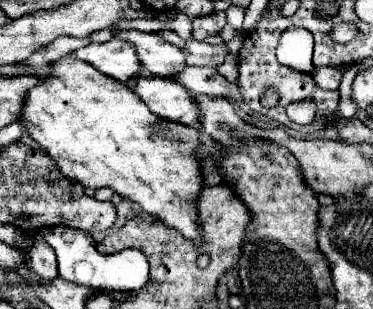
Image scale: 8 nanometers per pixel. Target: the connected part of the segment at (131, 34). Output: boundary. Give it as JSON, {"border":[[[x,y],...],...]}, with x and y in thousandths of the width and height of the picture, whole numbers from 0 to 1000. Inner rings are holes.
{"border":[[[327,97],[311,110],[322,129],[343,129],[365,149],[370,188],[381,214],[408,233],[402,246],[424,252],[466,252],[499,214],[493,168],[477,162],[466,142],[450,142],[424,110],[391,110],[370,97]]]}

